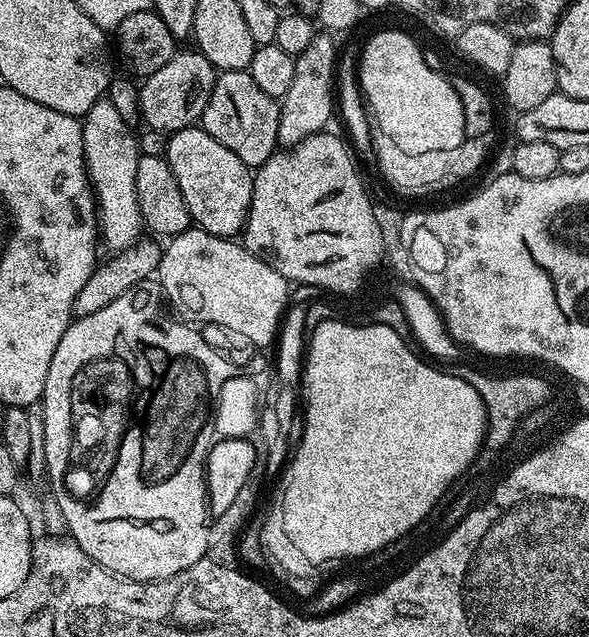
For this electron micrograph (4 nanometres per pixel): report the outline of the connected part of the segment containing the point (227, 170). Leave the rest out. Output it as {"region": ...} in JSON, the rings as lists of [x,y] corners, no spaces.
{"region":[[[191,125],[173,132],[168,138],[168,149],[164,157],[172,173],[176,173],[176,181],[180,184],[180,193],[184,197],[184,205],[188,205],[191,220],[202,230],[222,239],[241,236],[252,205],[254,177],[251,168],[246,167],[244,161],[232,153],[232,149],[220,145],[220,141],[216,141],[216,137],[209,135],[200,125]]]}

